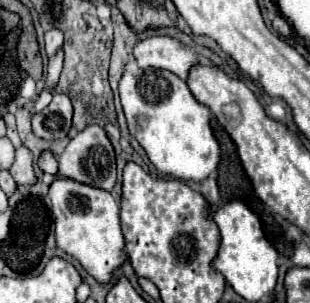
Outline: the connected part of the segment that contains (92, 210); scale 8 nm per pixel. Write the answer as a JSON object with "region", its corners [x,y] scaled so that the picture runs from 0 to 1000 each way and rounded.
{"region":[[[219,587],[181,594],[158,617],[158,693],[174,726],[181,809],[213,838],[239,845],[258,878],[310,917],[323,937],[348,937],[361,904],[413,865],[400,818],[400,772],[387,752],[387,686],[368,647],[342,627],[297,614],[258,614],[258,601],[219,601]]]}

